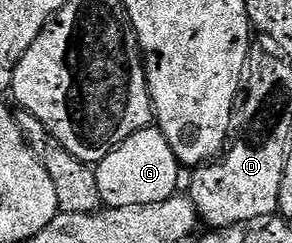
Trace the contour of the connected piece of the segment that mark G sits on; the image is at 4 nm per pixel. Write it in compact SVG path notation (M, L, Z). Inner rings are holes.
M150 125L144 130L133 132L129 140L113 148L113 152L102 158L94 171L102 205L116 210L157 204L176 197L181 167L173 148L169 148L169 140L165 140L158 128Z

